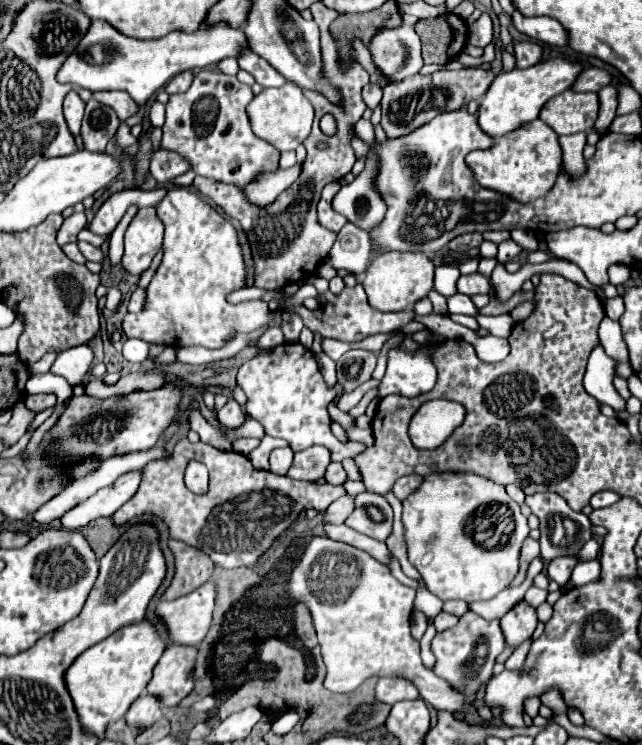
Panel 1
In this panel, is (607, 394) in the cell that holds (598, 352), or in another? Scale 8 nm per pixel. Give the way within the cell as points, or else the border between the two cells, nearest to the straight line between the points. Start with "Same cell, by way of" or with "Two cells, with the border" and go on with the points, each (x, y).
Same cell, by way of (598, 373)

